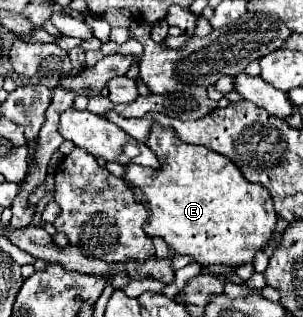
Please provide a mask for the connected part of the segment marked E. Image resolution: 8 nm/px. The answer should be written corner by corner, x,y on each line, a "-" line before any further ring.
159,123
151,125
145,145
157,155
159,169
125,165
123,175
125,183
135,193
135,201
145,205
147,209
145,233
149,237
161,237
173,253
191,255
199,265
221,263
237,267
253,261
255,253
269,243
277,225
277,215
269,191
259,183
249,183
227,157
209,151
203,145
191,145
181,141
171,127
163,127

